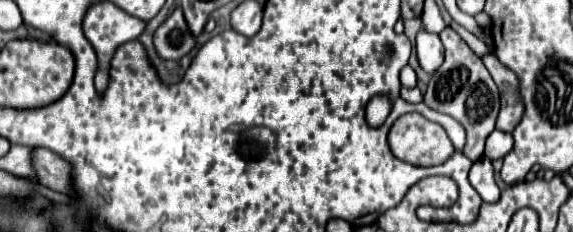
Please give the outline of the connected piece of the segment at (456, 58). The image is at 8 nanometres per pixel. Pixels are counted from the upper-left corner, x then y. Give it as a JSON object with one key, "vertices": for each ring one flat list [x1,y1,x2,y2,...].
{"vertices":[[447,26,441,32,441,40,445,50,445,62,433,72,423,102,437,112,449,114,465,128,467,144,463,154,475,162,483,156,485,140,495,130,495,120,499,112,499,92,481,58,467,46,467,42,453,28]]}

